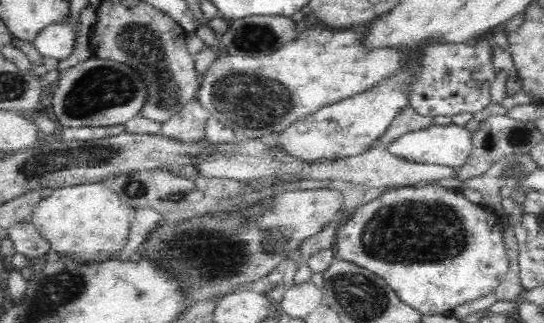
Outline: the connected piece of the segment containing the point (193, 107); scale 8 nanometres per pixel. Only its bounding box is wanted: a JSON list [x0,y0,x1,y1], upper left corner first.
[161,99,210,142]

